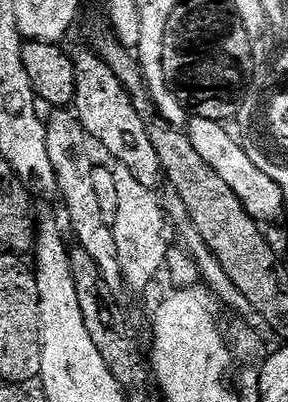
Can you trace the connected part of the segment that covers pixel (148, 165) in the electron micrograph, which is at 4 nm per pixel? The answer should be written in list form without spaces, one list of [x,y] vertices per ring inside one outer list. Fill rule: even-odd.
[[[90,47],[74,53],[75,65],[75,103],[73,111],[79,117],[83,131],[92,141],[95,140],[108,152],[114,163],[125,166],[141,186],[158,189],[164,179],[163,167],[153,150],[153,142],[147,133],[148,121],[136,110],[131,96],[123,89],[119,80]]]

